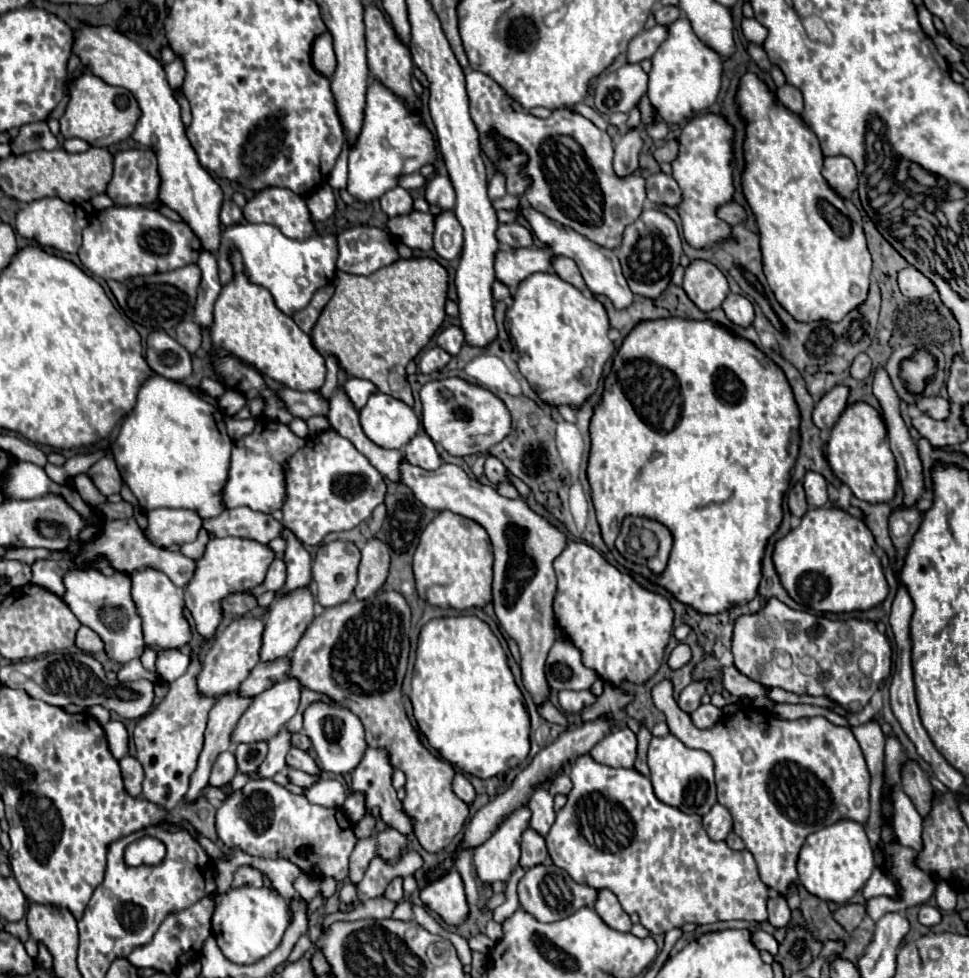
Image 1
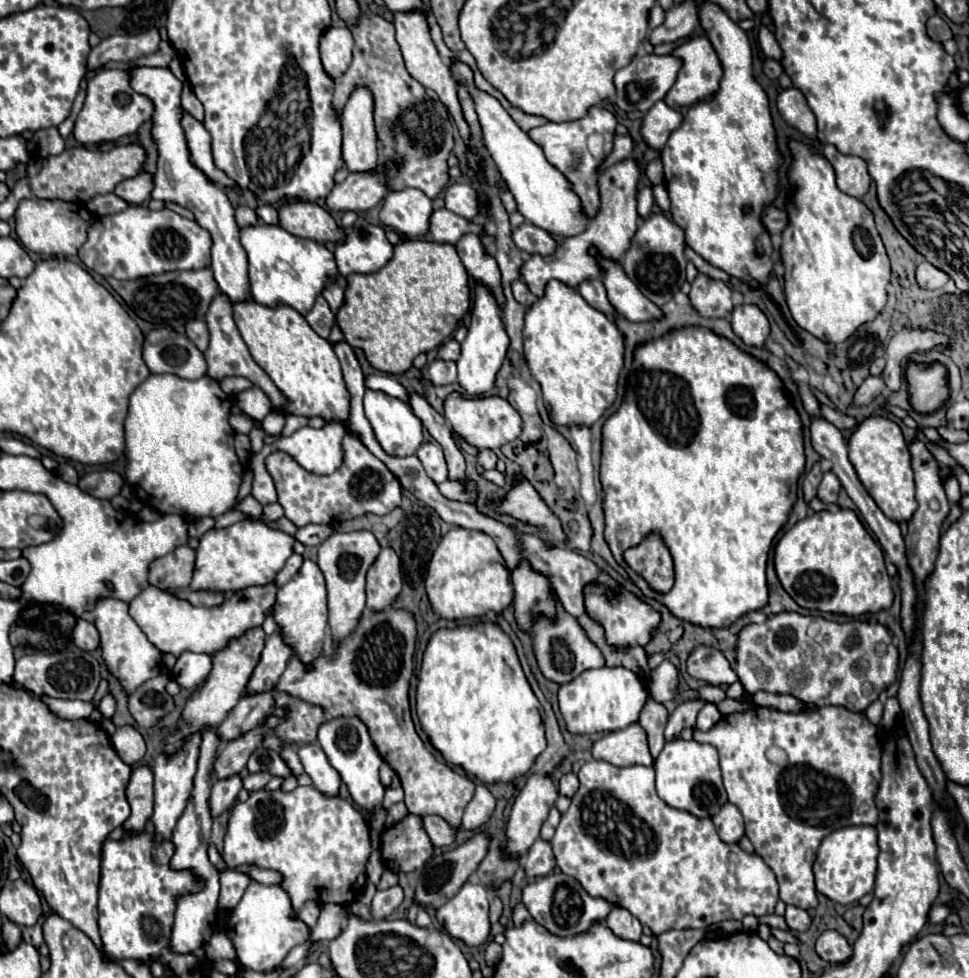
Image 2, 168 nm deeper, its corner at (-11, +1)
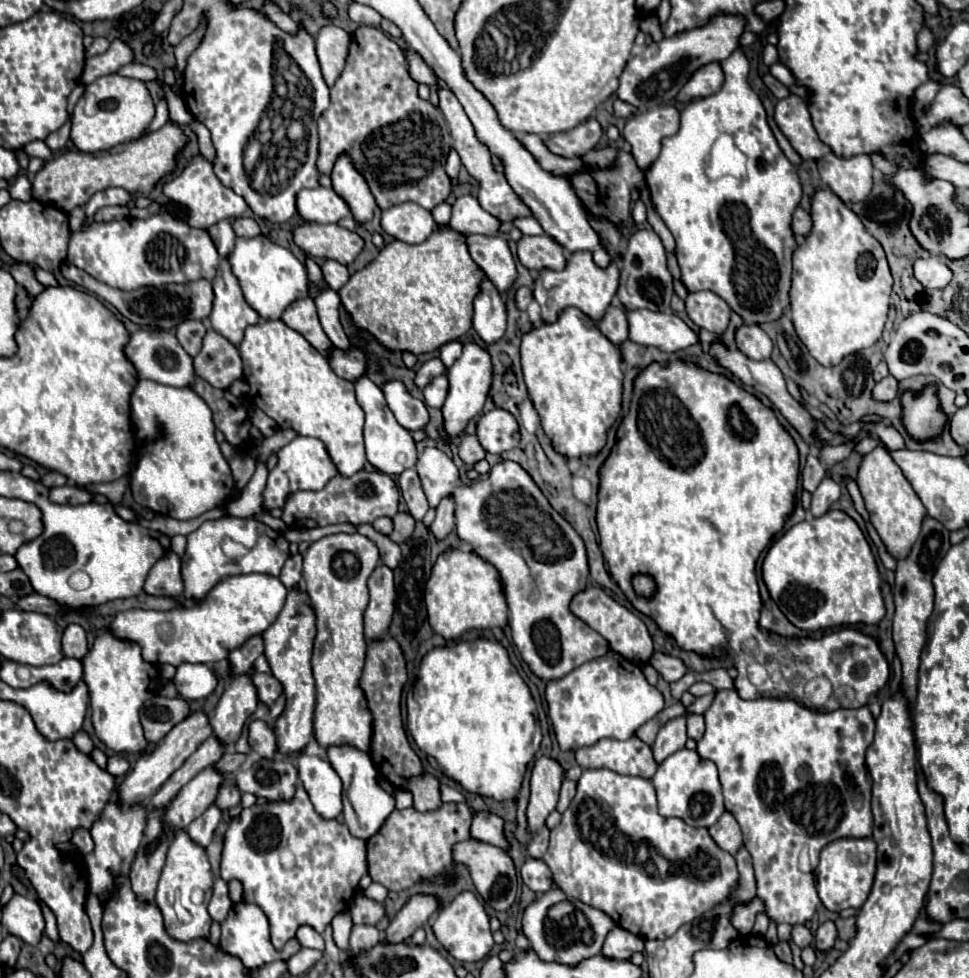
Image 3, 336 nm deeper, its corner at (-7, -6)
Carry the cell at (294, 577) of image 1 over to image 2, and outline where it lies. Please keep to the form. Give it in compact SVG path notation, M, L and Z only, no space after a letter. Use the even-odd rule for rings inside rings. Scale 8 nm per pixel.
M305 559L299 573L279 587L277 591L277 603L273 609L273 617L277 623L277 629L283 637L283 643L293 649L293 655L299 657L299 661L309 669L311 663L321 655L325 631L327 631L327 591L325 591L325 579L321 575L321 569L315 561Z

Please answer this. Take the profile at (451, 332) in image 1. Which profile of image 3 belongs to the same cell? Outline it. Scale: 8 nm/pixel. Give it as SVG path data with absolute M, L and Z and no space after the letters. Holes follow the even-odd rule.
M431 358L431 360L427 360L427 362L417 370L415 384L417 384L419 388L425 388L425 386L431 382L431 378L441 376L441 374L445 374L445 372L447 372L447 368L445 368L443 360L441 360L441 358Z

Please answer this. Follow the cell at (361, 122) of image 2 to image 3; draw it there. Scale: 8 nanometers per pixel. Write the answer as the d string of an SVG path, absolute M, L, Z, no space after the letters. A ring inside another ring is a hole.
M343 152L337 158L331 172L331 180L333 180L333 190L337 190L337 194L341 194L345 202L349 202L351 214L357 222L367 222L373 218L373 212L377 208L375 198L367 186L367 180L363 178L363 174L357 172L347 152Z

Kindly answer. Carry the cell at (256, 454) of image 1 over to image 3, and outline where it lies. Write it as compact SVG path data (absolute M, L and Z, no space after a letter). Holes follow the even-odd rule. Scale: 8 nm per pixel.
M299 436L299 438L291 440L289 444L285 444L277 452L277 456L279 456L279 462L269 472L267 486L263 490L263 506L265 506L265 510L281 508L289 492L295 492L295 490L321 490L331 478L335 478L339 474L327 446L317 438Z

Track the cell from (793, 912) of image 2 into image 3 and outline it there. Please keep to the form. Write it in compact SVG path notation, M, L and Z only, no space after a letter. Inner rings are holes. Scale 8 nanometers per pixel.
M793 926L793 930L791 930L791 938L793 938L793 942L799 946L799 948L803 948L803 946L809 946L811 944L811 940L813 940L813 936L811 936L811 932L805 928L805 926Z

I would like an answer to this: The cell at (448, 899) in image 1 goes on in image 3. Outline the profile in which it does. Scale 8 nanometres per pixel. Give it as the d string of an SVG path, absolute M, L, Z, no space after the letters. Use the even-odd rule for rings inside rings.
M461 892L457 898L453 898L447 906L443 906L435 920L433 920L433 932L437 940L445 946L445 950L461 962L477 962L485 958L493 946L493 936L489 930L489 916L483 908L483 904L477 900L471 892Z

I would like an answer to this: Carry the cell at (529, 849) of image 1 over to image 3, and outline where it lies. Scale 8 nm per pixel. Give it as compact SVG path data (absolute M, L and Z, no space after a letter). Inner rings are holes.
M527 858L525 860L525 864L521 866L521 878L523 878L523 884L529 890L533 890L535 894L543 894L545 890L549 890L553 886L551 870L539 858Z

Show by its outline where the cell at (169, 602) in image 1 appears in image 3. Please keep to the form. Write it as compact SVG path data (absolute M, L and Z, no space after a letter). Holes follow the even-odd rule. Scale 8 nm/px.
M245 574L231 576L219 582L201 606L175 608L167 612L159 610L127 610L117 612L111 622L111 630L117 638L137 642L143 648L147 662L173 664L215 664L229 656L231 650L241 646L253 636L261 636L281 612L285 604L287 588L275 576L267 574Z

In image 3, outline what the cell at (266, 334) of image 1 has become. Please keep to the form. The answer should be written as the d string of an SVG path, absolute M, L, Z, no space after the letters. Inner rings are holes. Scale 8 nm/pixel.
M259 320L257 324L245 330L245 336L239 344L243 358L245 380L249 384L249 394L255 406L259 406L269 418L277 422L279 428L293 428L301 436L313 436L325 442L339 474L351 476L365 466L365 444L363 444L363 410L355 400L353 382L339 378L325 356L321 356L297 330L285 326L281 320Z

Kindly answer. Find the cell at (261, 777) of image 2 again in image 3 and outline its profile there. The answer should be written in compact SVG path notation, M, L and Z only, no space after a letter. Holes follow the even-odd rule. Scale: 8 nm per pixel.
M223 786L219 790L219 798L215 802L221 810L229 810L237 804L241 804L241 790L239 788L231 788L231 786Z

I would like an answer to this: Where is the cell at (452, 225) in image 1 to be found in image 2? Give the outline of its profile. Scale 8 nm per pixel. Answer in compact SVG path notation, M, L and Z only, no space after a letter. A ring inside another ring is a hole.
M471 233L463 235L455 247L457 247L457 253L459 253L465 269L473 277L473 281L481 283L483 287L489 287L489 291L493 291L493 297L497 299L497 305L503 309L505 295L503 295L503 287L501 287L501 271L497 267L495 257L491 253L487 253L483 243Z

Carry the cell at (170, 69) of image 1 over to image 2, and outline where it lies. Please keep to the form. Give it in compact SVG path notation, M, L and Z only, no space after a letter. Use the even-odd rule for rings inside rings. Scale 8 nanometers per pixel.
M185 81L185 87L183 87L183 95L181 95L181 107L191 113L197 121L203 121L203 107L201 107L201 101L193 95L189 83Z

